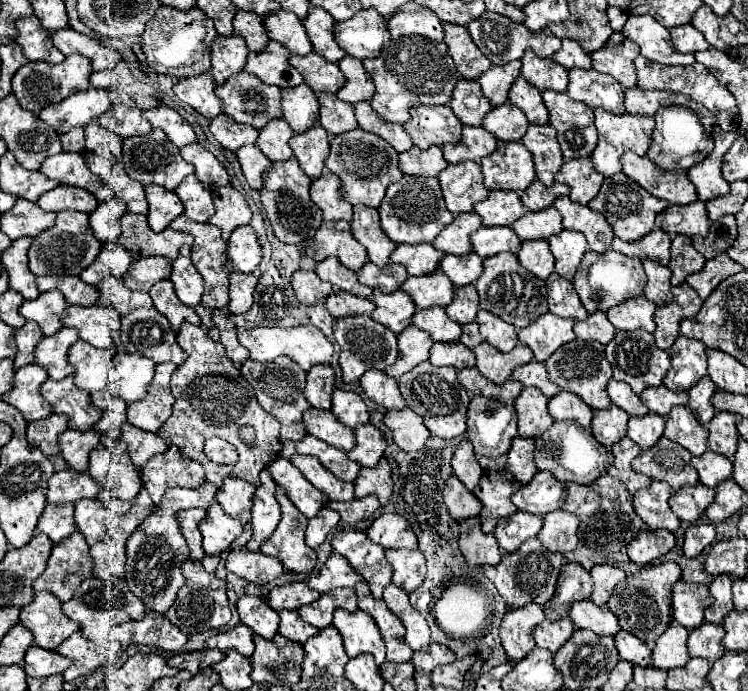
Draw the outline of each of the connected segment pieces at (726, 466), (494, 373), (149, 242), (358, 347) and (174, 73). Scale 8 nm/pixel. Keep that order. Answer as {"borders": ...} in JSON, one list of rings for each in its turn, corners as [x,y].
{"borders":[[[[706,451],[704,455],[692,457],[692,467],[698,471],[700,483],[716,489],[722,481],[732,477],[732,463],[728,457]]],[[[480,343],[478,347],[474,347],[474,355],[478,359],[476,361],[478,371],[492,383],[504,383],[516,367],[526,365],[534,359],[532,351],[522,345],[514,347],[510,353],[500,353],[492,345]]],[[[126,213],[120,223],[122,235],[118,237],[116,243],[122,245],[128,253],[132,253],[134,261],[152,255],[162,255],[174,261],[182,245],[194,243],[194,239],[188,233],[176,233],[170,227],[164,229],[162,233],[154,233],[146,223],[146,215]]],[[[370,315],[336,319],[332,329],[334,329],[334,339],[340,345],[340,367],[342,367],[342,381],[344,383],[358,381],[368,369],[382,369],[384,371],[398,357],[396,335],[392,331],[384,329],[384,325],[372,321]]],[[[160,7],[152,21],[148,21],[146,31],[142,33],[142,51],[146,55],[148,65],[162,75],[174,77],[174,81],[182,81],[210,69],[212,57],[212,41],[216,39],[216,29],[212,21],[198,9],[180,11],[174,7]]]]}

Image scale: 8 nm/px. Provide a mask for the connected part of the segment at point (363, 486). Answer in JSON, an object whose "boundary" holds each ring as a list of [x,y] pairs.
{"boundary":[[[380,459],[376,467],[360,469],[360,477],[354,481],[354,497],[362,499],[366,495],[376,495],[380,505],[386,505],[392,495],[392,477],[390,477],[390,465],[386,459]]]}

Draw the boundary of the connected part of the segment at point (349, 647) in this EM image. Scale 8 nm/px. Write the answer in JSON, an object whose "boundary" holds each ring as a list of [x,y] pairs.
{"boundary":[[[346,609],[334,611],[332,625],[338,629],[344,641],[344,649],[348,657],[356,657],[360,653],[372,653],[378,663],[384,663],[386,649],[384,639],[380,637],[380,627],[372,617],[364,611],[350,613]]]}

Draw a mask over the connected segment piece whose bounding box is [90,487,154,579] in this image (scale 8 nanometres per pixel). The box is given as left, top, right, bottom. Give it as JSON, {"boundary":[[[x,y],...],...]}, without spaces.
{"boundary":[[[142,487],[138,497],[134,501],[120,501],[120,499],[110,499],[106,501],[106,509],[108,509],[108,521],[106,521],[106,535],[102,541],[98,541],[96,545],[90,547],[90,553],[94,557],[96,569],[94,575],[100,579],[108,579],[108,577],[124,577],[124,563],[126,563],[126,541],[128,537],[136,531],[136,527],[140,527],[140,523],[154,511],[152,499],[148,497],[148,491]]]}

